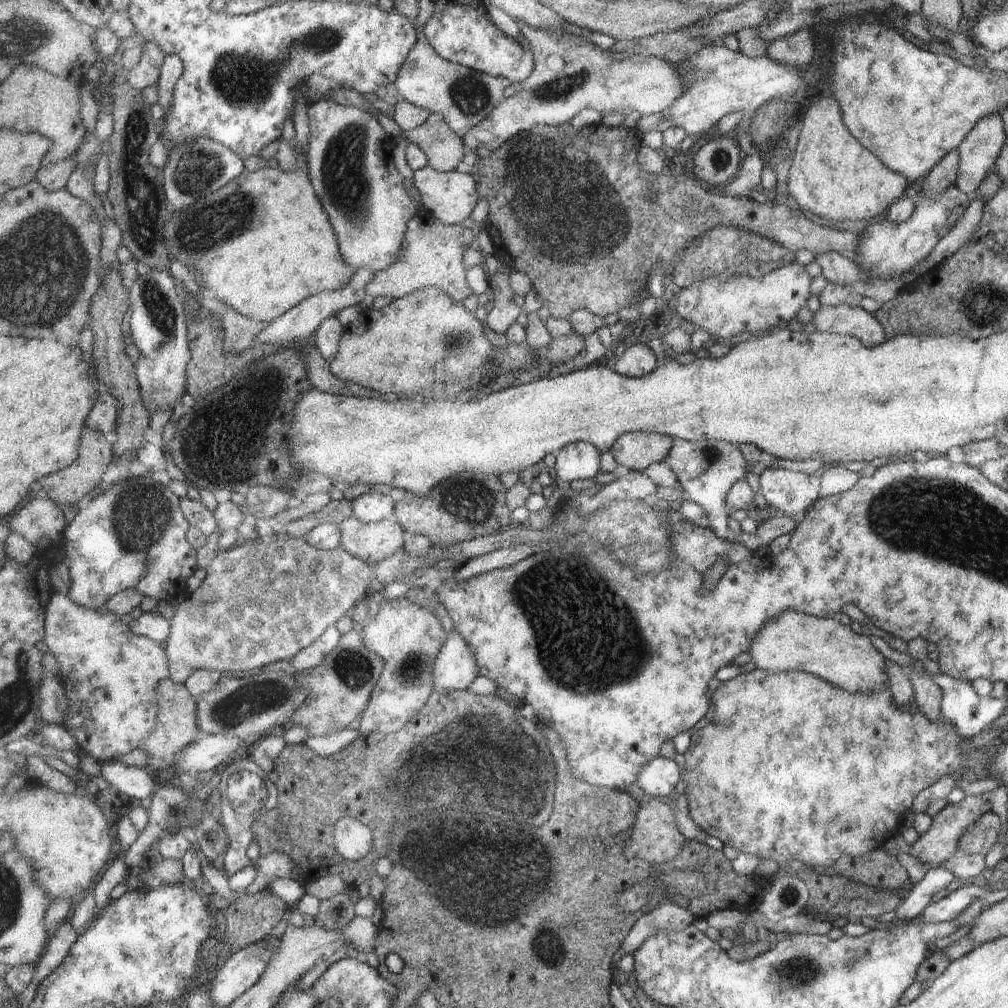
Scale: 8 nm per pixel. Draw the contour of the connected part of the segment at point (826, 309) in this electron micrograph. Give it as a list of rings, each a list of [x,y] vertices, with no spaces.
[[[857,304],[820,306],[813,312],[815,331],[825,331],[856,338],[865,348],[885,342],[885,333],[877,319]]]

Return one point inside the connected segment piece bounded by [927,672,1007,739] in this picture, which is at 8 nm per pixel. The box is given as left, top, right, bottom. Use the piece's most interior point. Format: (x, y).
(969, 714)

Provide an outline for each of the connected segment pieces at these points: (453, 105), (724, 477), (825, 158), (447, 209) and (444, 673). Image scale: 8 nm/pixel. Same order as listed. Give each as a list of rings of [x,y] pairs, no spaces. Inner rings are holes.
[[[419,30],[418,41],[405,59],[395,86],[407,101],[426,108],[432,113],[441,113],[449,126],[464,137],[469,130],[481,124],[504,102],[507,86],[513,84],[507,77],[496,76],[470,69],[443,58],[429,42],[424,30]]]
[[[677,437],[664,462],[677,475],[686,497],[704,509],[710,522],[709,529],[721,540],[727,540],[729,534],[727,516],[730,513],[726,504],[728,488],[736,480],[743,479],[745,475],[743,472],[747,466],[736,445],[717,439],[703,438],[701,441],[688,441]]]
[[[831,97],[819,98],[813,102],[803,116],[799,136],[792,152],[791,164],[788,168],[785,197],[795,207],[801,207],[827,220],[856,220],[868,223],[874,220],[892,202],[901,198],[907,186],[906,178],[890,171],[874,154],[855,140],[845,128],[836,100]]]
[[[427,165],[421,170],[414,171],[414,184],[420,193],[425,211],[448,225],[466,224],[471,221],[471,216],[480,199],[476,174],[470,175],[457,170],[439,172]]]
[[[455,629],[444,644],[434,667],[435,691],[465,690],[481,675],[476,654],[469,643]]]

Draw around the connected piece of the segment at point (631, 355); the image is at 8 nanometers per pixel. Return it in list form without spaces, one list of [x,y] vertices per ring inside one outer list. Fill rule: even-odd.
[[[644,343],[628,345],[623,355],[614,365],[614,370],[622,376],[641,378],[656,370],[659,360],[653,350]]]

